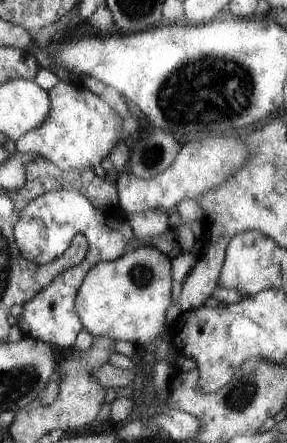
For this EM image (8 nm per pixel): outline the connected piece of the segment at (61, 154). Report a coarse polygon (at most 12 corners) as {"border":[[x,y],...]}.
{"border":[[77,81],[47,92],[48,117],[17,151],[94,169],[122,118]]}

